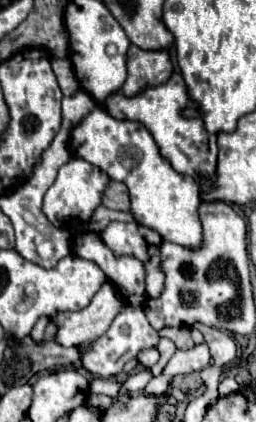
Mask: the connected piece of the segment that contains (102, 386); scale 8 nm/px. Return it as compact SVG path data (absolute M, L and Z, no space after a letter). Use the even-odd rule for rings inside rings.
M95 378L91 382L91 392L95 394L107 394L107 396L115 396L119 390L119 382L115 380L101 380L101 378Z

